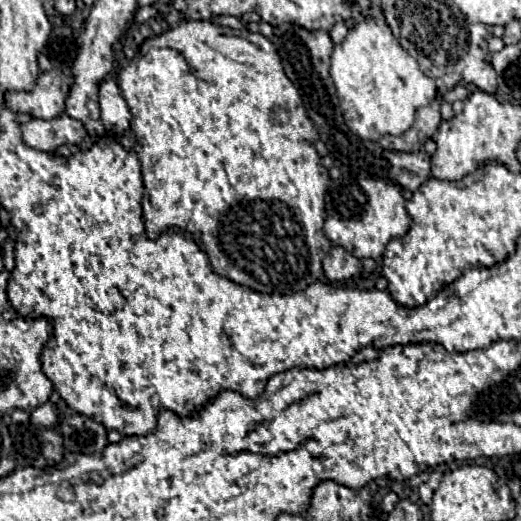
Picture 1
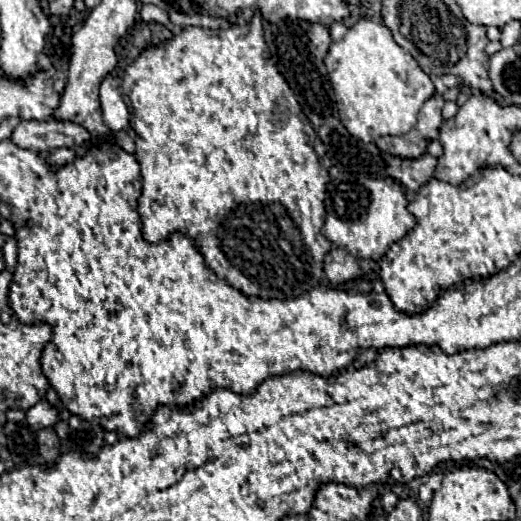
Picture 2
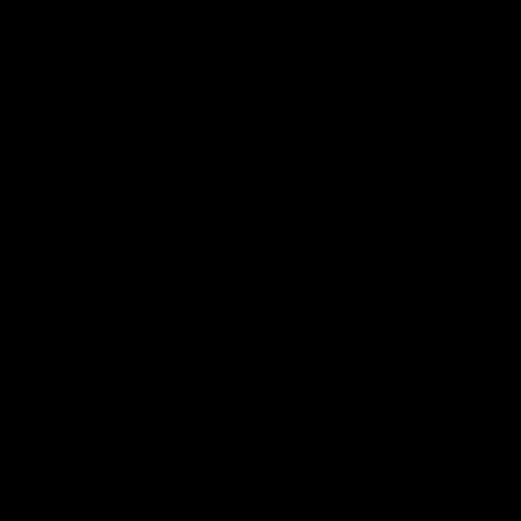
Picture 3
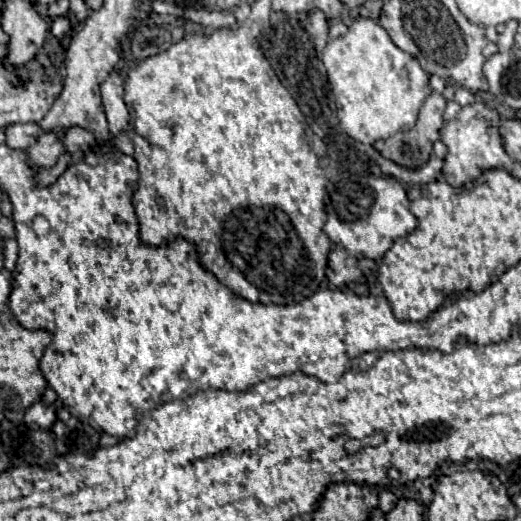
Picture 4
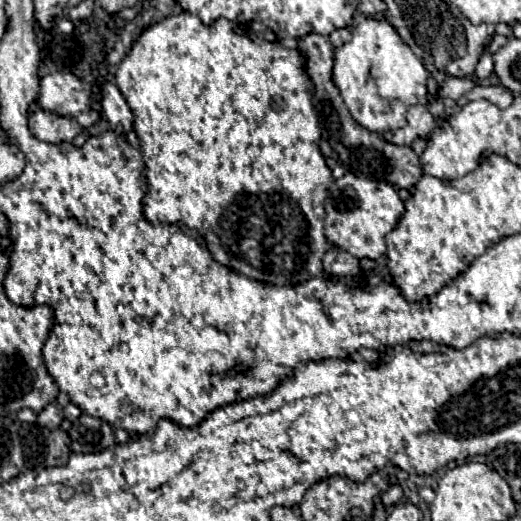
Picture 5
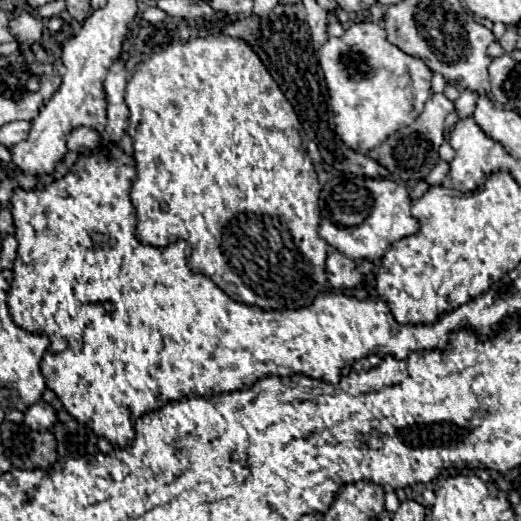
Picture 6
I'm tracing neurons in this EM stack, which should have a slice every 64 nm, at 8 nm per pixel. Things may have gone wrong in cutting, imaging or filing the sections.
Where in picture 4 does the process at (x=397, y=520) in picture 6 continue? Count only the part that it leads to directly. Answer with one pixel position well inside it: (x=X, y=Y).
(x=404, y=520)

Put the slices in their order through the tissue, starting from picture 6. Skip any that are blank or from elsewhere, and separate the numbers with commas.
6, 4, 2, 1, 5

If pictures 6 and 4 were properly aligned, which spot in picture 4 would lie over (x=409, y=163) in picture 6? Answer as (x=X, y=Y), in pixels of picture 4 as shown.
(x=409, y=160)

